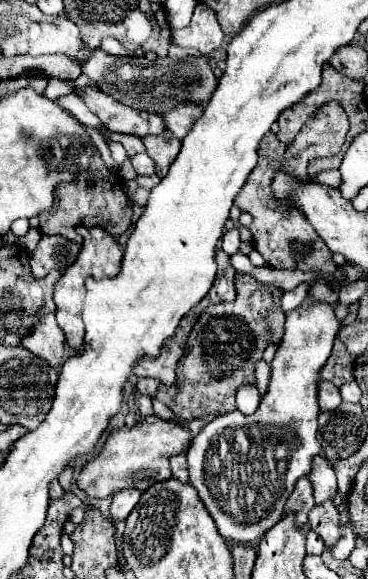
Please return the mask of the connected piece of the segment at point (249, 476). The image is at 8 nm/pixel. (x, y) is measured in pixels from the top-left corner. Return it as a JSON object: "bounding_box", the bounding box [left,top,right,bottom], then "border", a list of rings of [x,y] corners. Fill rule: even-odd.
{"bounding_box":[186,298,340,544],"border":[[[306,298],[296,310],[288,312],[286,316],[286,330],[284,330],[284,338],[276,350],[276,358],[272,362],[272,380],[270,380],[270,388],[266,392],[266,396],[262,398],[258,410],[252,414],[252,416],[244,416],[240,414],[238,410],[230,412],[230,414],[222,414],[222,416],[216,416],[212,422],[208,422],[198,436],[192,438],[190,442],[190,448],[186,452],[188,456],[188,484],[192,484],[196,490],[198,490],[198,498],[202,500],[202,504],[210,510],[210,516],[214,518],[216,526],[218,526],[218,532],[226,538],[226,540],[234,540],[234,542],[240,542],[240,544],[254,544],[256,540],[260,540],[280,518],[282,518],[282,510],[284,510],[284,504],[288,500],[288,496],[292,494],[294,490],[294,484],[302,478],[302,476],[308,476],[310,472],[310,464],[312,464],[312,456],[316,456],[320,452],[320,444],[316,440],[316,420],[318,420],[318,414],[320,414],[320,408],[318,408],[318,398],[316,398],[316,392],[318,392],[318,382],[320,382],[320,368],[326,364],[330,352],[332,352],[332,346],[334,346],[334,338],[340,330],[340,320],[334,316],[334,306],[328,304],[328,302],[318,302],[318,300],[312,300],[312,298]]]}

